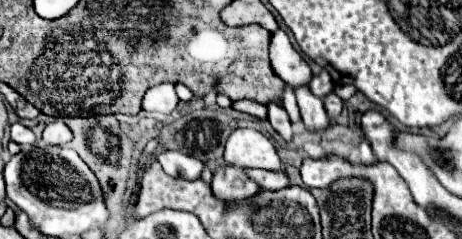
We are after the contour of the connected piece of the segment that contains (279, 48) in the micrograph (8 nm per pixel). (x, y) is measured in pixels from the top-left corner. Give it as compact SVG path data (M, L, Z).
M276 30L272 34L270 62L272 62L272 70L292 88L308 84L312 78L310 66L300 56L300 52L294 50L294 46L290 44L290 38L286 36L284 30Z

